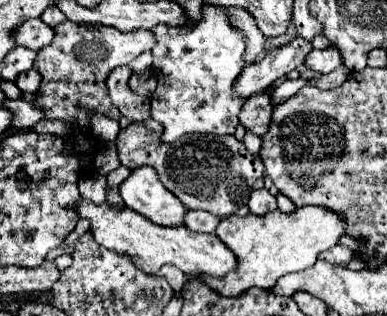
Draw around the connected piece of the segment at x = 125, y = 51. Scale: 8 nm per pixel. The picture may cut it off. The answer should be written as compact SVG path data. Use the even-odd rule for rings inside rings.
M64 21L62 25L54 27L54 41L46 45L46 49L40 49L34 61L34 67L42 75L42 85L38 91L38 99L32 103L46 111L44 119L60 119L78 133L88 129L90 111L100 111L106 117L110 115L112 119L120 119L120 111L108 97L106 77L112 69L128 65L132 59L136 59L144 51L150 51L154 45L156 41L152 31L138 29L132 33L124 33L106 25L78 25L72 21Z

